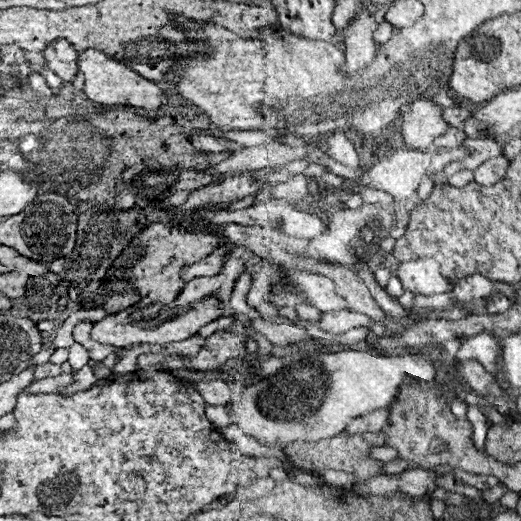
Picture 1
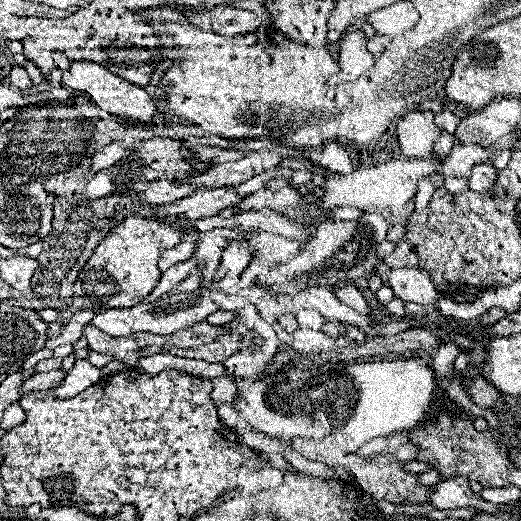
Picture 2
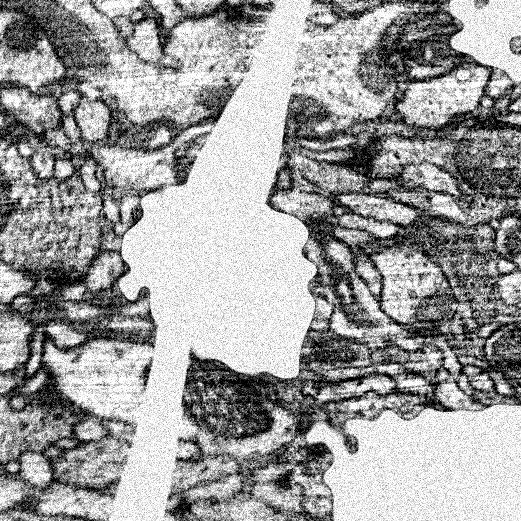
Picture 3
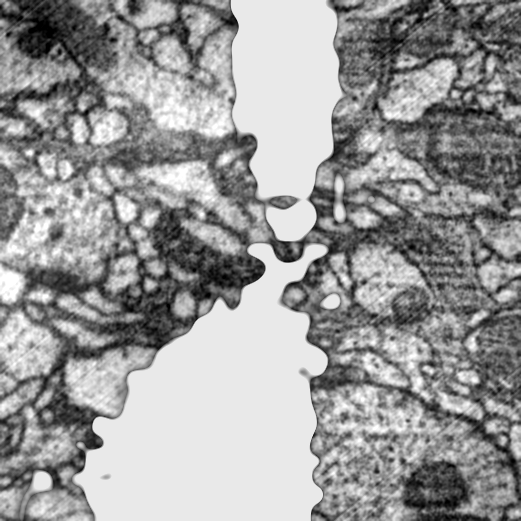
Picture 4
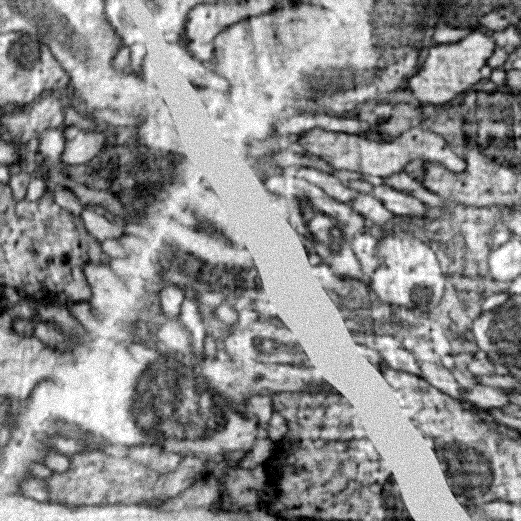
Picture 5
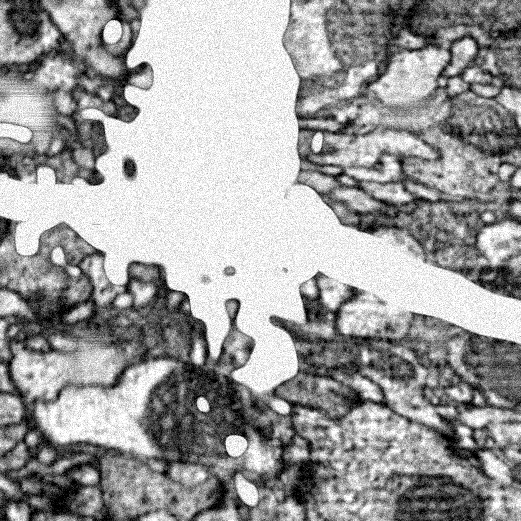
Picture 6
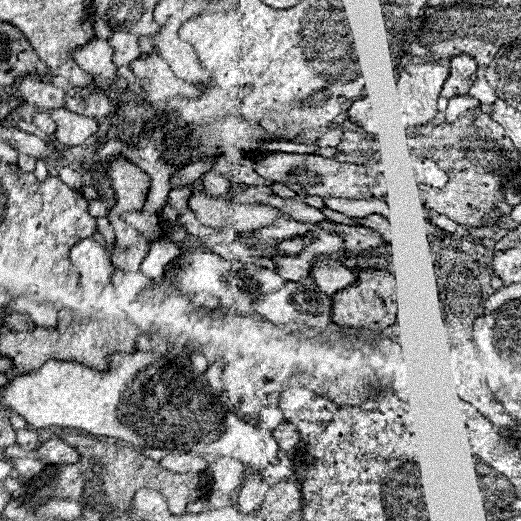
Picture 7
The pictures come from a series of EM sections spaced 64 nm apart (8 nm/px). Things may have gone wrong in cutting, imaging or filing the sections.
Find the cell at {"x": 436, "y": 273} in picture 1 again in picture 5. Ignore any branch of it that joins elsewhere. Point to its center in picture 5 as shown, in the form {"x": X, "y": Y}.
{"x": 108, "y": 288}

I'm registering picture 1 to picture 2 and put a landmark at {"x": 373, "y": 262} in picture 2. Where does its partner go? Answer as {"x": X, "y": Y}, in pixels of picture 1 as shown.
{"x": 379, "y": 254}

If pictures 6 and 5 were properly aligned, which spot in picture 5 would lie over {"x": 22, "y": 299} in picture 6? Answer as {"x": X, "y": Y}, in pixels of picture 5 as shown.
{"x": 25, "y": 294}

